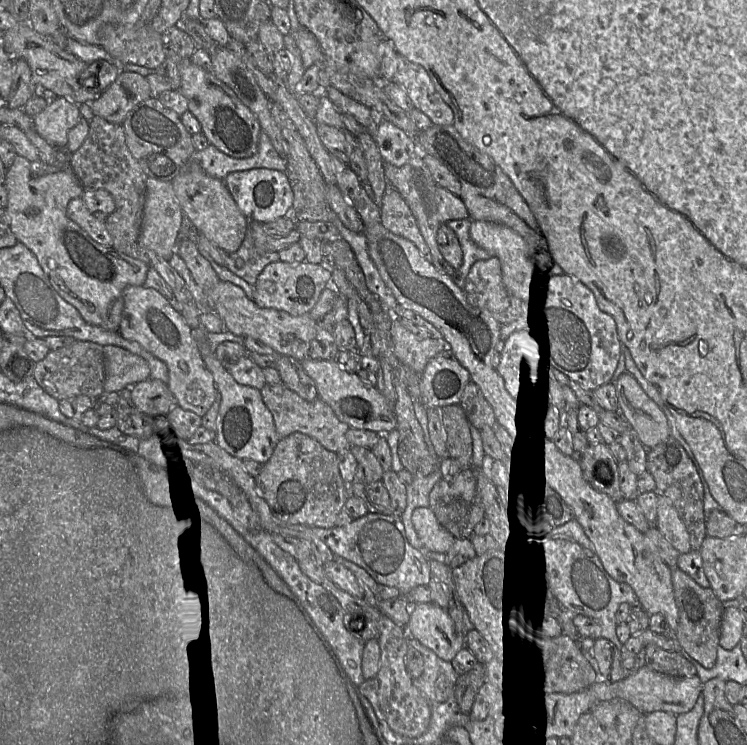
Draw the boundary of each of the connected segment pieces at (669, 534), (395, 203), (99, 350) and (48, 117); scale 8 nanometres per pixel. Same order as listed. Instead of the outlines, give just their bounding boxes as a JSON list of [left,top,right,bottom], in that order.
[[654,494,691,553],[380,184,432,263],[34,341,106,401],[33,97,80,150]]

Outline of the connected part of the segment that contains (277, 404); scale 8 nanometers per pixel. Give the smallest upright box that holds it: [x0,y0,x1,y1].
[260,383,351,454]

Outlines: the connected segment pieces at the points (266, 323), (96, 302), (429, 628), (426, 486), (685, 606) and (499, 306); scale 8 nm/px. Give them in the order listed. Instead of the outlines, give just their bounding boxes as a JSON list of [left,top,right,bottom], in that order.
[[212,281,348,362],[4,155,149,332],[406,603,466,662],[401,467,442,555],[671,566,724,668],[464,256,522,325]]

